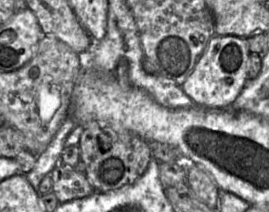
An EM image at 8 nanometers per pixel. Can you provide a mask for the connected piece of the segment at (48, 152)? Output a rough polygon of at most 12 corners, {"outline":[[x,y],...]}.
{"outline":[[67,116],[35,167],[25,174],[37,192],[60,162],[66,138],[77,122]]}

